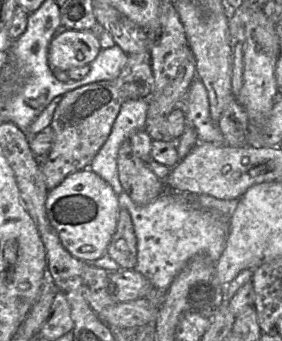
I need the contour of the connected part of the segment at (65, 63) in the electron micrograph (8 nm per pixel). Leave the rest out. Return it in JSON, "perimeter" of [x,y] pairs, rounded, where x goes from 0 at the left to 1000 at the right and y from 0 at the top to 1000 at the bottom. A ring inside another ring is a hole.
{"perimeter":[[[234,88],[188,109],[170,141],[170,185],[184,205],[241,208],[316,191],[351,158],[351,114],[323,88]]]}

